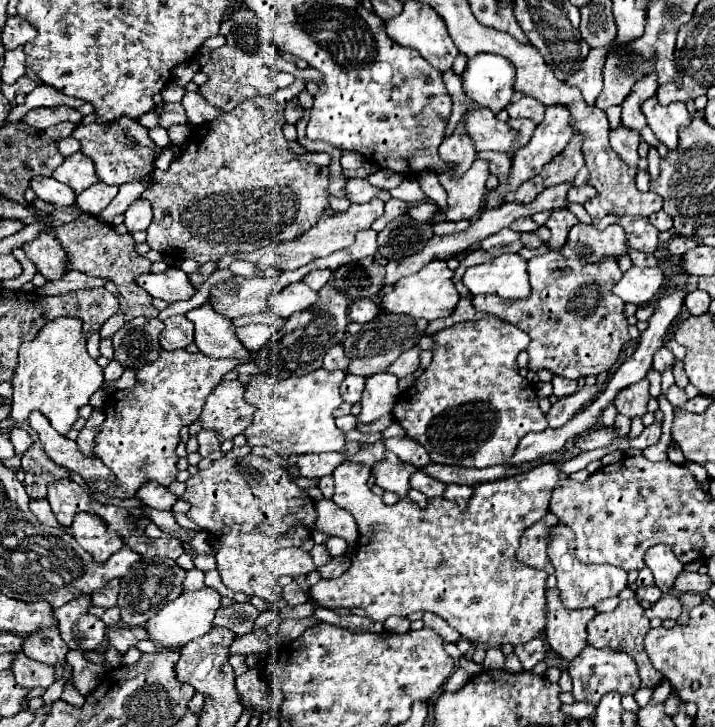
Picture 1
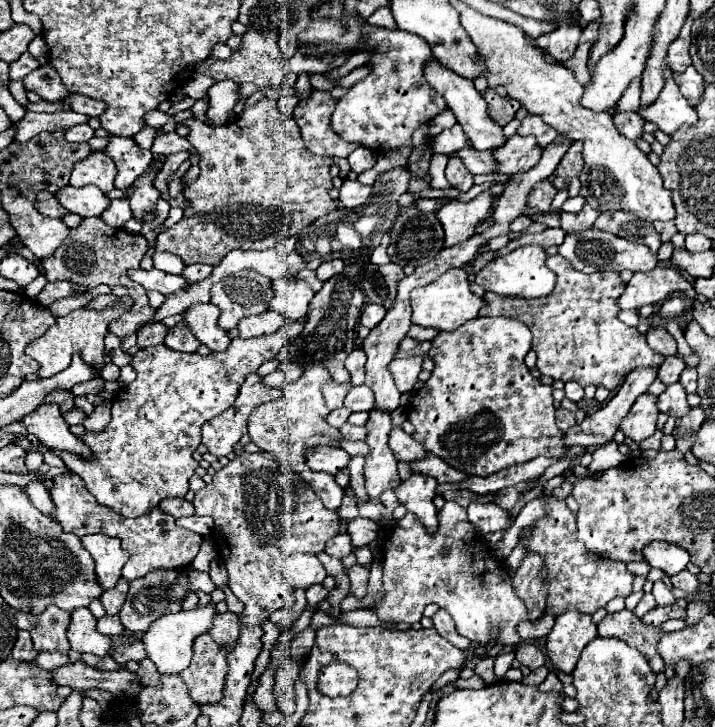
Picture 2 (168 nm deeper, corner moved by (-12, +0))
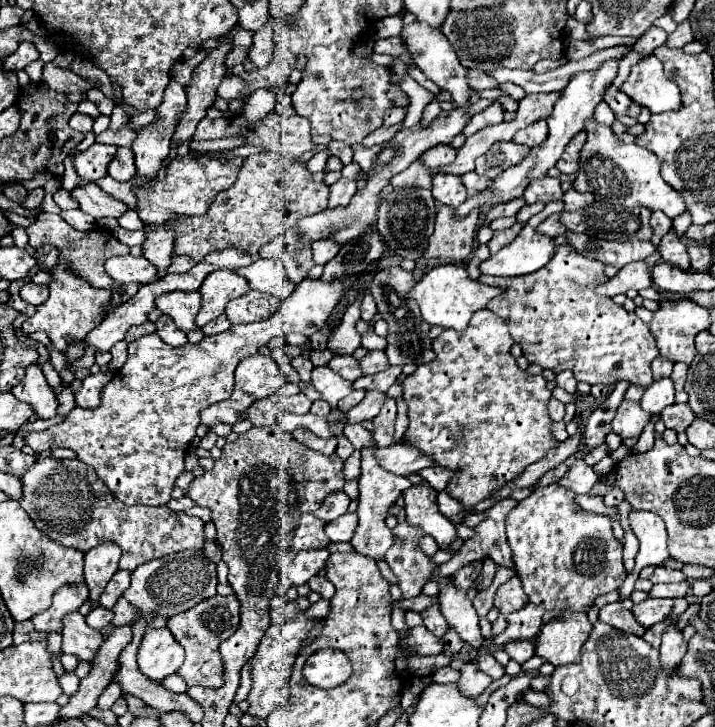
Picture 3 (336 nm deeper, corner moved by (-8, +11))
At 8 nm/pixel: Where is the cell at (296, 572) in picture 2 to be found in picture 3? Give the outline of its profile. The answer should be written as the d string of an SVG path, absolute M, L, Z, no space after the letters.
M306 549L306 551L300 551L294 557L294 561L290 563L290 567L286 569L286 577L290 579L290 583L294 587L308 583L308 579L314 577L326 565L328 555L330 555L328 549Z

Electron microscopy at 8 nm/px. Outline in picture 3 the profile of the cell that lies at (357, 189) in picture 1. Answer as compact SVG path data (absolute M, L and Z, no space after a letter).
M340 179L338 183L334 183L330 187L330 197L328 197L328 207L334 209L334 207L346 207L350 203L350 199L354 197L356 193L356 181L350 181L350 179Z

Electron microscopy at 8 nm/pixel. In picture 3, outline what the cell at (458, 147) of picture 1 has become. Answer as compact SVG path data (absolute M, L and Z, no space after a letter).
M438 173L432 181L432 195L442 205L458 207L460 203L466 201L466 187L462 185L460 177Z

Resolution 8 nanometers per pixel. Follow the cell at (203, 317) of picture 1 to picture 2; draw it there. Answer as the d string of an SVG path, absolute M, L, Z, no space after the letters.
M210 302L192 306L184 312L184 322L188 322L188 328L212 352L224 352L230 346L230 336L218 326L218 316L220 308Z

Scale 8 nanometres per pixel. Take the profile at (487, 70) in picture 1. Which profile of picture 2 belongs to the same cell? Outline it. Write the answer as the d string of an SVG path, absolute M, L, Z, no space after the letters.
M486 88L484 98L488 102L488 114L492 116L492 120L496 120L502 126L506 126L514 118L516 110L520 108L518 100L512 100L508 96L500 96L496 92L496 88Z

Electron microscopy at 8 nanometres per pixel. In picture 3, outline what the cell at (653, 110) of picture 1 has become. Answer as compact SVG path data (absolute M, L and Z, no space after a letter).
M646 57L636 63L620 89L652 113L676 111L680 107L680 91L674 81L664 77L658 57Z

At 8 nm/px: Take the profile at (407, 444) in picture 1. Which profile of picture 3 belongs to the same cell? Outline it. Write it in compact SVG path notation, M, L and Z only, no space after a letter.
M386 397L378 417L372 421L374 423L374 439L378 447L388 447L392 445L392 435L394 435L394 419L396 419L396 401L392 397Z

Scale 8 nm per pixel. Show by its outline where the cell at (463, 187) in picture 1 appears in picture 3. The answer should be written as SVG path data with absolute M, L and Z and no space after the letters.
M440 207L436 215L436 229L428 239L424 257L428 259L452 259L454 263L466 263L474 251L474 235L480 211L472 211L464 221L452 217L454 209Z

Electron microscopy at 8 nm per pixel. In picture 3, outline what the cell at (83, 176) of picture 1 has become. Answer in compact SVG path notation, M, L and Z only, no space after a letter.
M94 143L92 147L88 147L86 151L78 153L72 161L74 161L74 169L82 179L88 181L98 181L106 175L110 161L116 155L116 147L114 145L102 145L102 143Z

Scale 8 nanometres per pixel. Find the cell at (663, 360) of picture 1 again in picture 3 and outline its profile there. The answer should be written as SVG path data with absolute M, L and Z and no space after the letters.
M662 357L654 359L654 361L652 361L652 375L654 375L654 379L658 381L658 379L662 379L662 377L670 377L672 367L674 367L674 363L664 361Z

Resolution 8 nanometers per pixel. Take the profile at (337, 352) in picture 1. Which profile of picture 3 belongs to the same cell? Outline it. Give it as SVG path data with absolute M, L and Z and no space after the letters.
M370 351L362 361L360 361L360 367L366 375L372 375L372 373L380 373L388 367L388 359L386 359L386 353L384 351Z

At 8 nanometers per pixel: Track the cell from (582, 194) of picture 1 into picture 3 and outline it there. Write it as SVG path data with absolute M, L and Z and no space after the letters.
M562 201L548 203L546 209L536 213L510 245L500 249L500 253L490 255L490 259L480 265L480 271L486 275L504 273L498 277L516 277L542 269L556 253L556 245L552 237L538 233L536 227L552 215L552 207L558 207L558 211L562 211Z

